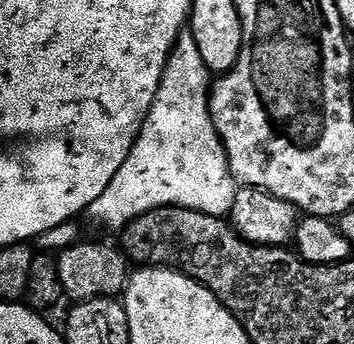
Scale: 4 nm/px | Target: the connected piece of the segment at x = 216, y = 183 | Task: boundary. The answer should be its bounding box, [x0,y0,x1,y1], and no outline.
[87,30,238,230]

